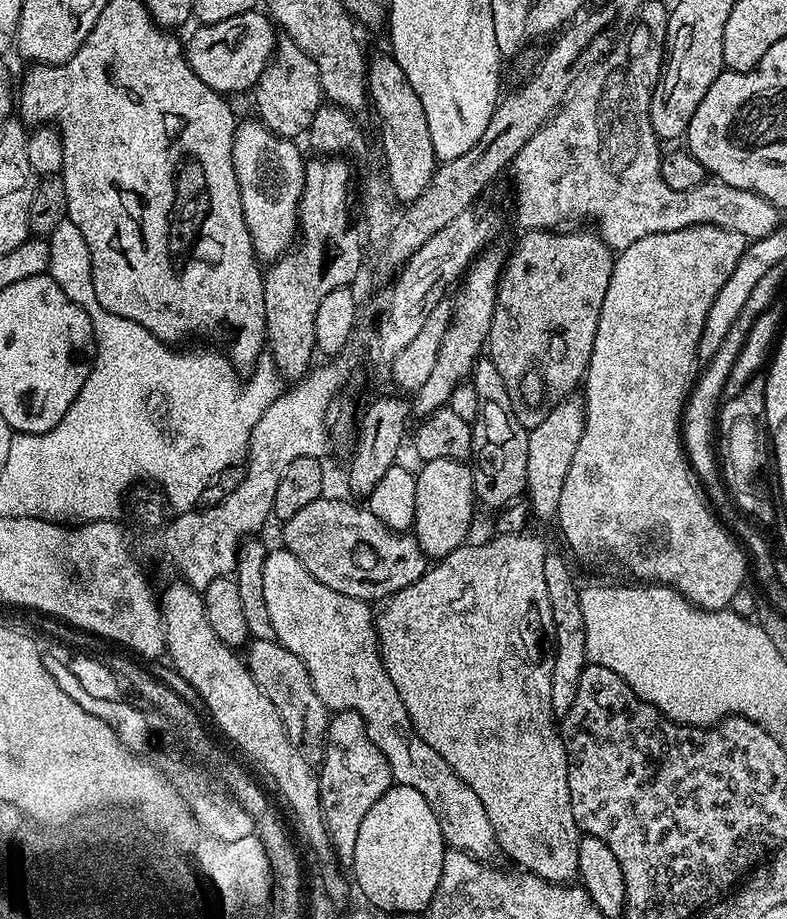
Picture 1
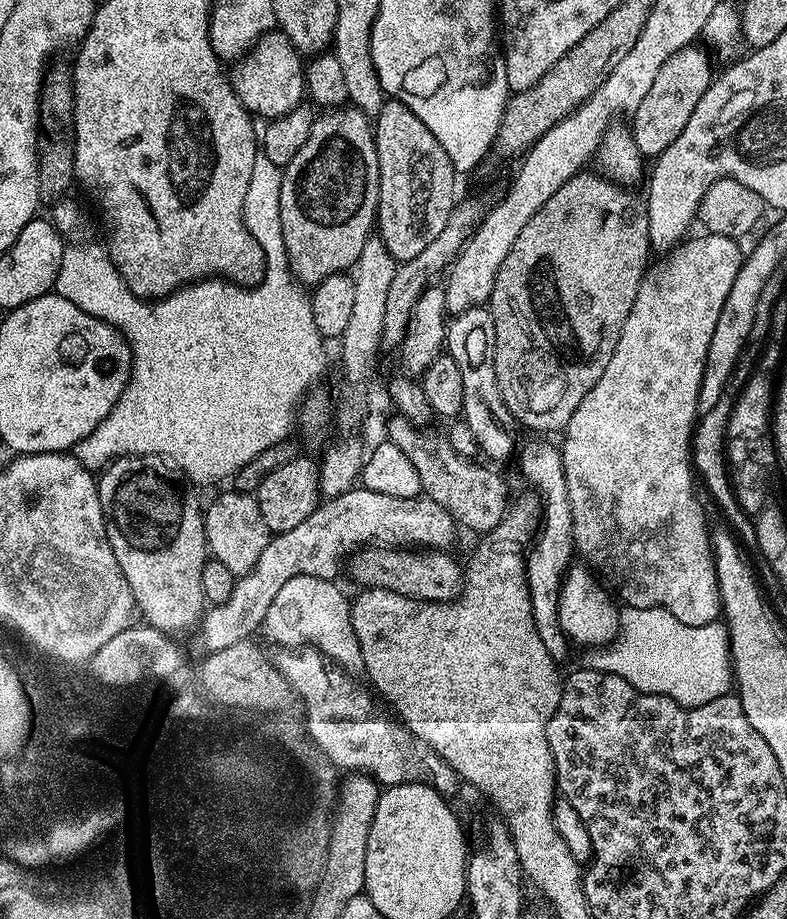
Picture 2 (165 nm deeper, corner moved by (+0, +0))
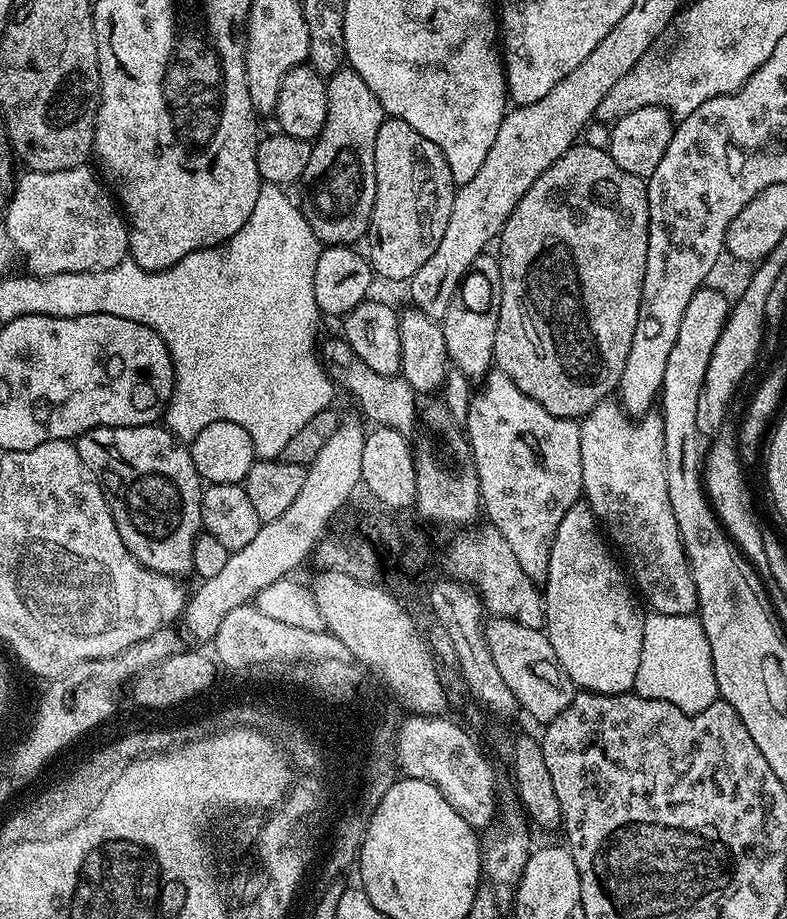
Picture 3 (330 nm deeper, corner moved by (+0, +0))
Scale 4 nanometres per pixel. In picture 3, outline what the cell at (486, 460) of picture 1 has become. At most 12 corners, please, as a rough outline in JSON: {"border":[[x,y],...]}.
{"border":[[474,258],[442,321],[469,378],[493,367],[502,274]]}

